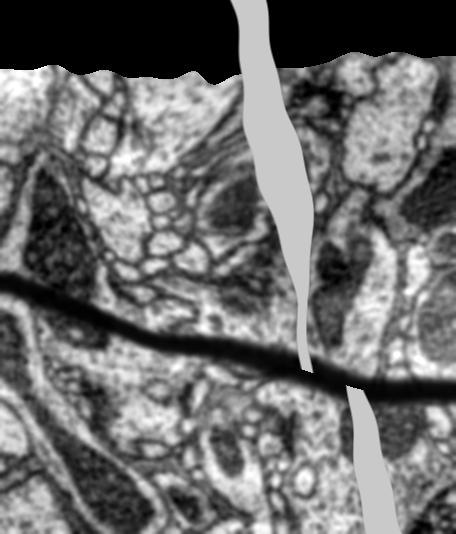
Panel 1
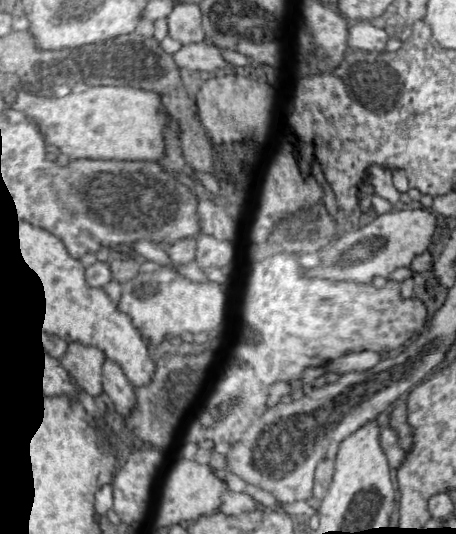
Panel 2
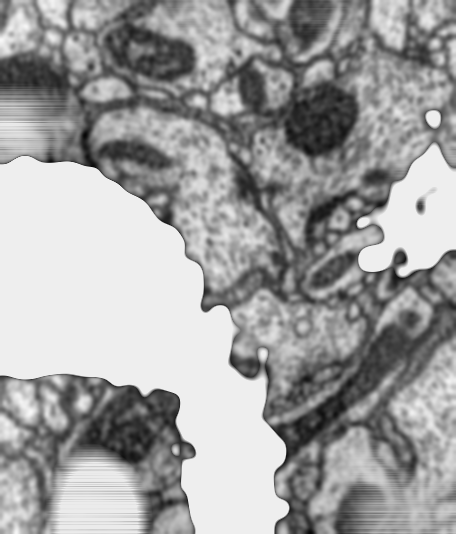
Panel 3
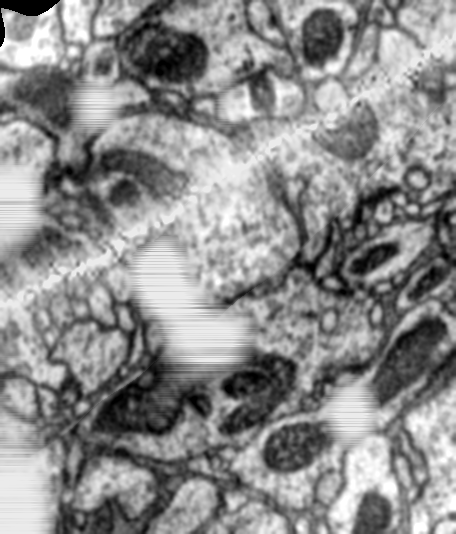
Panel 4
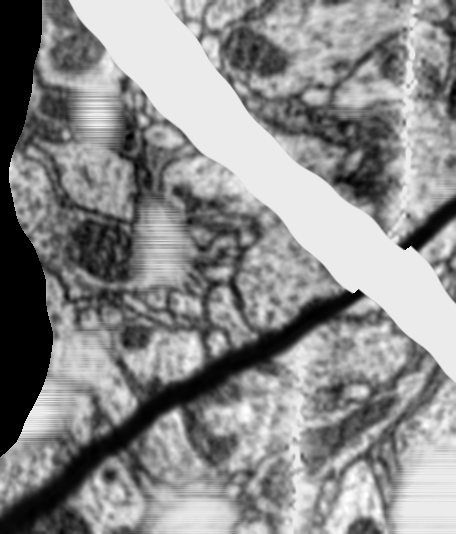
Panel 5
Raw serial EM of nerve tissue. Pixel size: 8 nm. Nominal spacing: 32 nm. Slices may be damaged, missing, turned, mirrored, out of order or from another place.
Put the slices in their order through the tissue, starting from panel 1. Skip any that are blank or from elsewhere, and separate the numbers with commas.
1, 4, 3, 2, 5

